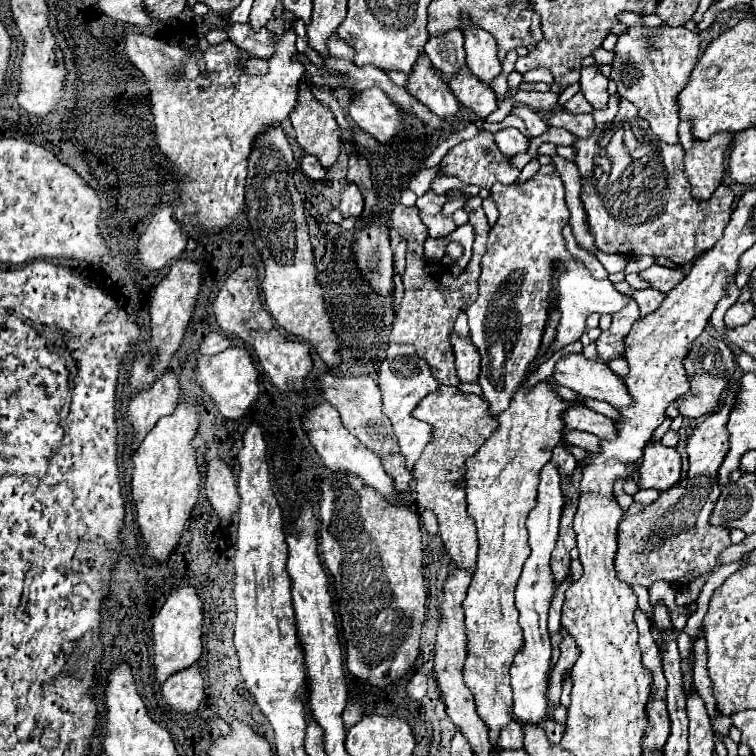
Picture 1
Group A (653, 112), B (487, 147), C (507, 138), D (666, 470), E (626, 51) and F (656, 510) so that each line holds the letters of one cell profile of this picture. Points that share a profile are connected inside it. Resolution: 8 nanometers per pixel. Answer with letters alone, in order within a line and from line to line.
A E
B
C
D
F

